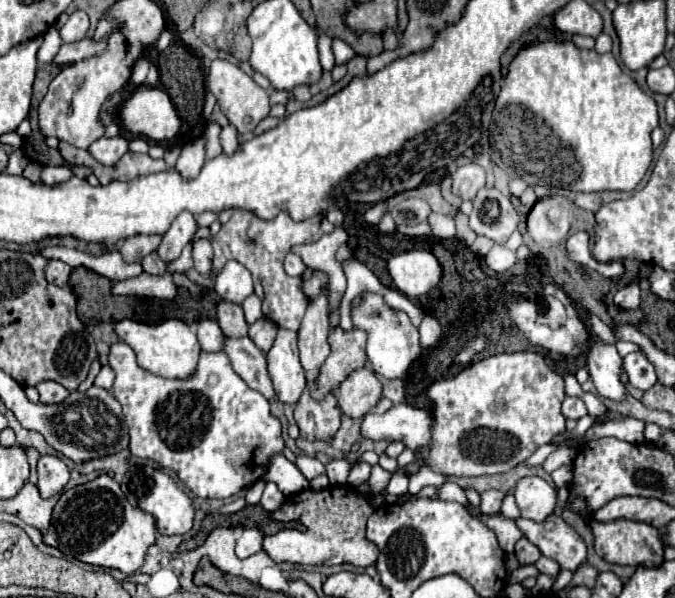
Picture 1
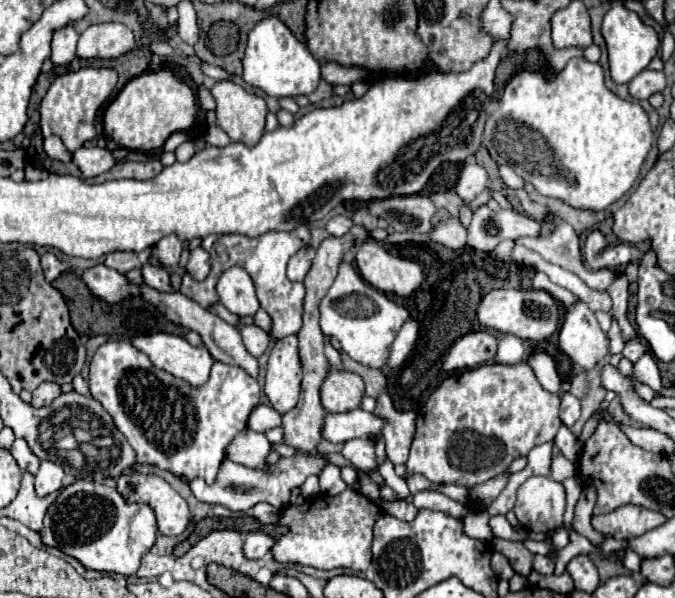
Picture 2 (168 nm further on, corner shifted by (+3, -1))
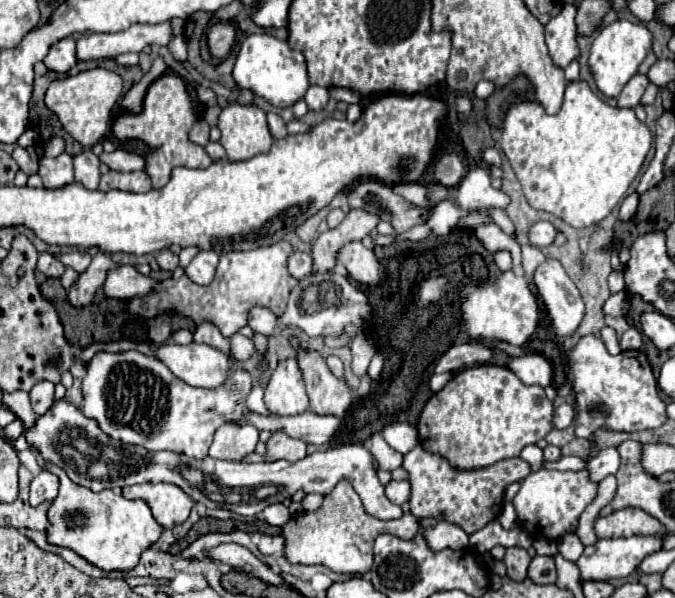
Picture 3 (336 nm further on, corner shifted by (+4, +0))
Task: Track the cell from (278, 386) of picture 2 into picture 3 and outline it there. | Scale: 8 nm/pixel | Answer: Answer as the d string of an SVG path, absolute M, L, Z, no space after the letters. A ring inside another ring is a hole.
M295 357L279 361L265 387L265 405L273 415L299 415L307 411L309 399Z

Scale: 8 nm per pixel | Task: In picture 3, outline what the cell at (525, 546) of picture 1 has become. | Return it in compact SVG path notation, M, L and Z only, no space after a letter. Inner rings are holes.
M509 547L507 553L505 553L503 563L507 565L507 575L513 581L527 579L527 569L529 569L531 557L529 557L529 553L525 549L521 549L521 547Z

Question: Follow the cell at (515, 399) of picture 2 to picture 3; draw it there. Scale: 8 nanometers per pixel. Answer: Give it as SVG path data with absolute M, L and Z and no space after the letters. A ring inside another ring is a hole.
M477 365L457 373L439 393L435 393L419 417L419 443L433 453L443 455L457 469L481 469L501 459L511 459L525 445L537 443L553 429L553 403L545 397L543 387L523 385L513 371L495 365Z

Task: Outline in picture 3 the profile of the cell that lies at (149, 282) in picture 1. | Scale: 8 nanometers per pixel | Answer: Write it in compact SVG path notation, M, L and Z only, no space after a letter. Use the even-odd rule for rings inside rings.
M81 251L59 253L59 255L57 255L57 259L59 259L59 261L61 261L65 267L71 267L71 269L75 269L77 273L85 271L85 269L89 267L89 261L91 261L89 253L81 253Z

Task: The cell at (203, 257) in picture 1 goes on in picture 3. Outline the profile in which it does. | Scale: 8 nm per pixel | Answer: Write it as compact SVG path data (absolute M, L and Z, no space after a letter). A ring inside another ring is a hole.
M199 251L189 267L185 269L187 277L197 283L197 285L209 285L213 281L213 275L215 275L215 267L219 263L219 255L215 251Z

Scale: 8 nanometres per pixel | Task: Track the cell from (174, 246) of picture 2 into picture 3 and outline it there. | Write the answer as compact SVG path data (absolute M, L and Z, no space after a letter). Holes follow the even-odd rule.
M167 249L167 251L157 253L157 263L159 263L159 267L163 267L163 269L167 269L167 271L173 271L173 267L179 265L179 257Z

